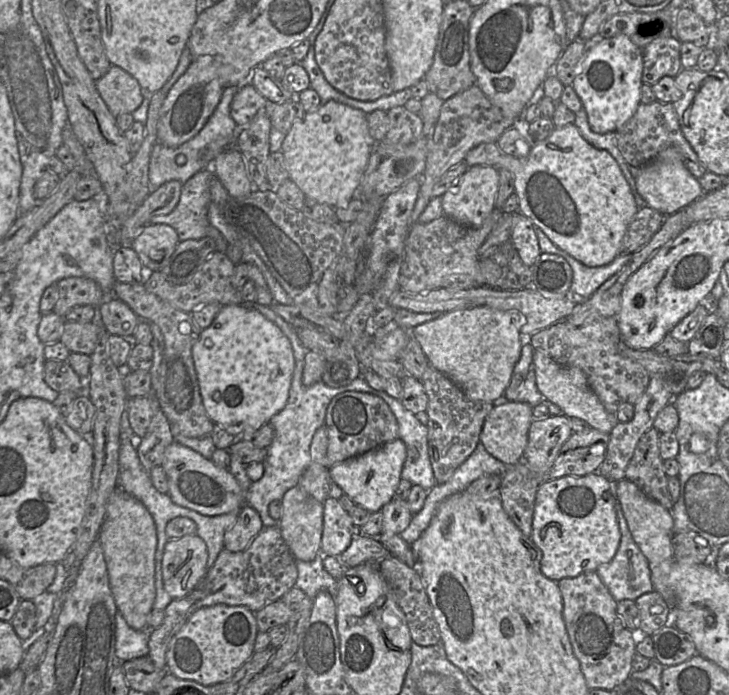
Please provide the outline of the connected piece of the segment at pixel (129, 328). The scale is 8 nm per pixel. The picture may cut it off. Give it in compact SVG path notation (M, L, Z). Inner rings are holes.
M118 297L99 306L103 323L111 334L119 336L133 335L139 316L132 308Z

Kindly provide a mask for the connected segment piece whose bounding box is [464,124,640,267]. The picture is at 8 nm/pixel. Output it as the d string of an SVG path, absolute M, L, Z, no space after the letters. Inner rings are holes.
M575 124L555 128L550 136L534 144L528 156L516 158L504 153L496 143L482 143L466 155L468 167L475 165L507 169L514 175L519 211L561 250L588 267L600 267L622 253L622 240L633 217L640 209L621 168L612 155L587 142Z

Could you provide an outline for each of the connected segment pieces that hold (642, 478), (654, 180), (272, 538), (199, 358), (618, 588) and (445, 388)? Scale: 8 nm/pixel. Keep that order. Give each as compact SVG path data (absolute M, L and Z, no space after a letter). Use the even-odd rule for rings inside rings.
M651 427L639 440L625 478L636 484L648 497L671 510L673 502L668 490L668 476L659 450L660 433Z
M675 147L666 148L654 160L641 166L635 182L637 191L646 201L647 206L665 216L685 208L704 193L699 180L685 167L683 156Z
M278 525L264 526L244 551L232 552L223 548L200 583L185 597L173 599L165 609L163 623L152 630L148 656L154 665L160 670L167 670L166 653L169 644L197 610L216 604L226 604L245 606L252 612L257 612L281 599L289 589L295 587L298 576L295 560Z
M242 304L223 305L212 324L202 330L192 356L205 410L214 424L230 434L253 433L285 407L295 367L292 345L281 329L258 310Z
M618 500L615 504L621 541L614 558L596 572L612 597L617 601L633 600L654 591L647 558L629 531Z
M430 364L419 380L428 396L429 457L437 484L443 484L476 449L484 421L494 404L470 400L453 381Z

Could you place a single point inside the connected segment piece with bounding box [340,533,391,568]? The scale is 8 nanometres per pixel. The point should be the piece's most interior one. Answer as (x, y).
(363, 549)

